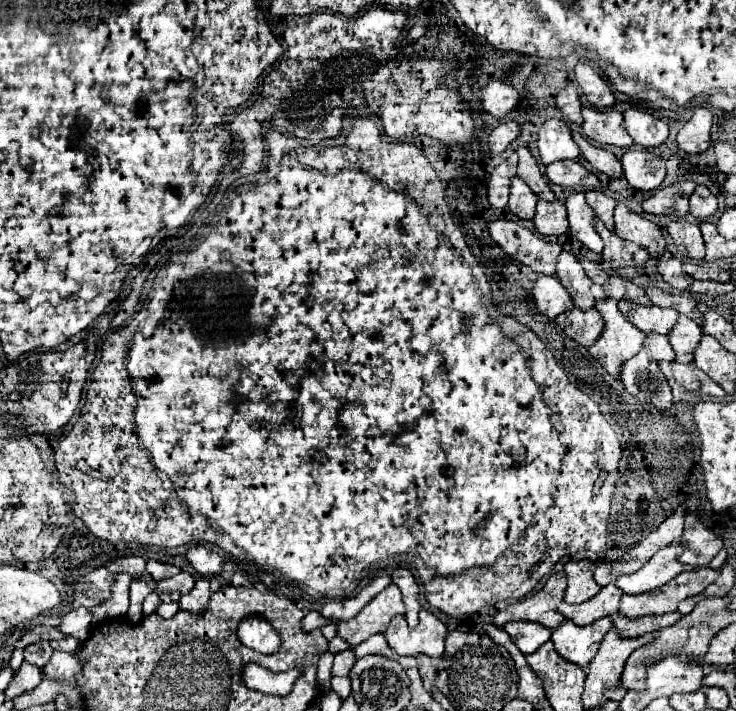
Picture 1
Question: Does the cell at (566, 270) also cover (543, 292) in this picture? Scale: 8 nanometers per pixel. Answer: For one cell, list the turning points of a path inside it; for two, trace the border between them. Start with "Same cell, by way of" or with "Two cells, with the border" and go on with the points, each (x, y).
Two cells, with the border (556, 277), (569, 291), (575, 307)

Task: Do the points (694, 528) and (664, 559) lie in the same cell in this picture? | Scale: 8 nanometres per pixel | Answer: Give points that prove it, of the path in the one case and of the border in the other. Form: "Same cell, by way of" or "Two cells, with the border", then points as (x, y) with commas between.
Two cells, with the border (680, 541), (686, 546), (686, 550), (678, 559), (683, 564), (690, 565), (690, 567), (697, 567)

